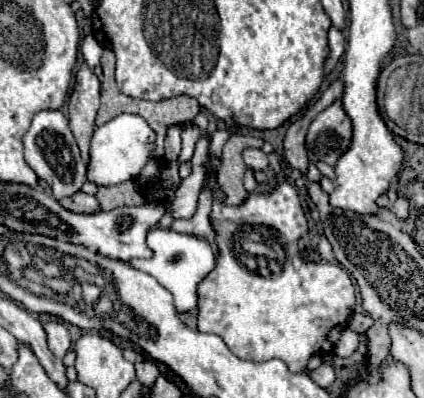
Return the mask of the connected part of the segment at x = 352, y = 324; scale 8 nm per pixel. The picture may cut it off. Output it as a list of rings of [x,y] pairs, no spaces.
[[[353,314],[351,320],[349,320],[349,328],[355,330],[355,332],[365,332],[371,324],[373,324],[371,318],[365,316],[365,314]]]

